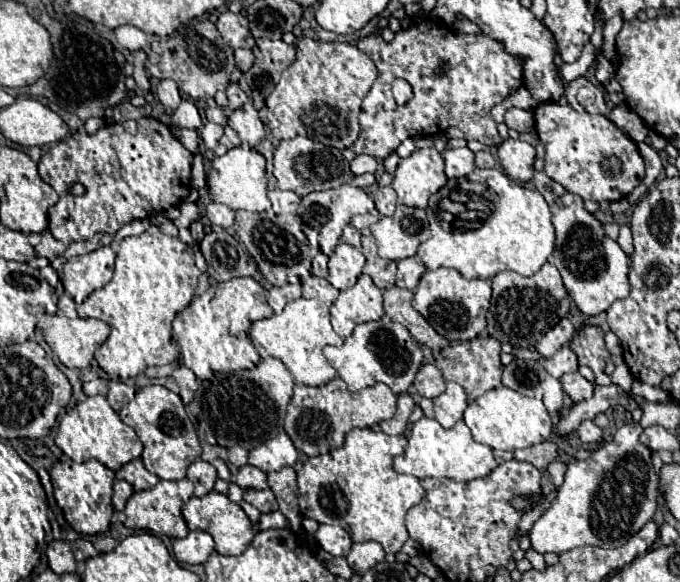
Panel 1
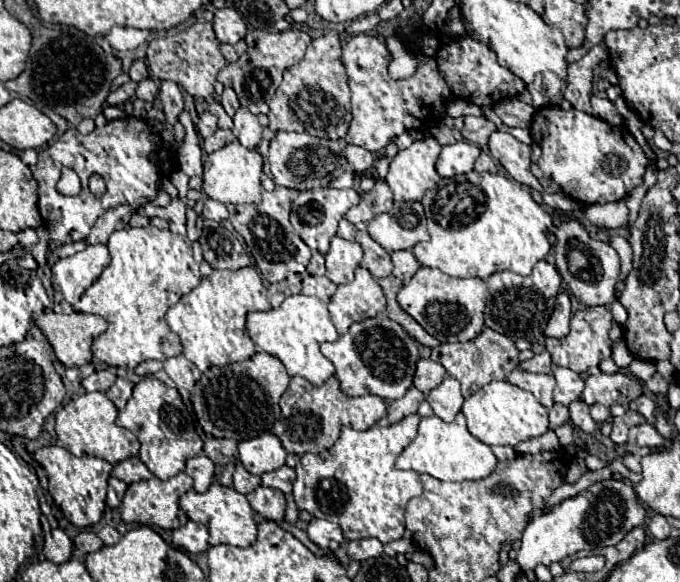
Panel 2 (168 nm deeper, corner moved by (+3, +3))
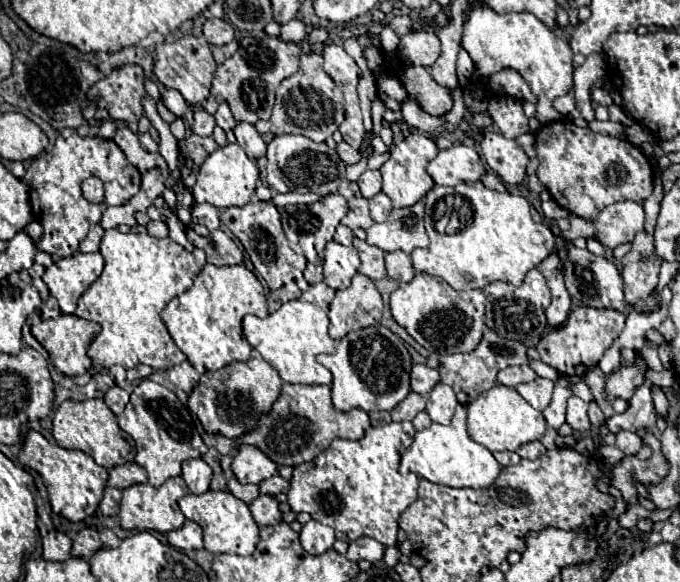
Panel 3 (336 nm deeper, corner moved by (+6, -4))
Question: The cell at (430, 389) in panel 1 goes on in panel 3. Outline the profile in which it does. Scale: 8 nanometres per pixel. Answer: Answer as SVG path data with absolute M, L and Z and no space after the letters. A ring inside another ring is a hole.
M426 364L412 366L412 392L426 396L438 384L438 380L440 380L438 372L428 368Z

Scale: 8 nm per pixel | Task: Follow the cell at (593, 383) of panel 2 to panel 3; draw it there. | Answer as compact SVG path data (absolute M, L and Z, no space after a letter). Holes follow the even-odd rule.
M640 360L634 366L622 366L620 370L608 374L604 388L608 402L614 402L616 398L630 400L632 392L636 392L636 388L644 384L644 372L646 372L646 362Z

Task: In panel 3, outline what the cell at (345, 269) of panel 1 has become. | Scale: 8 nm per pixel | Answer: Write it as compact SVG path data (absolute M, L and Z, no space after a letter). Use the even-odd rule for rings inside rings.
M328 242L324 250L324 282L332 290L348 288L352 276L360 268L360 258L354 248L342 246L338 242Z

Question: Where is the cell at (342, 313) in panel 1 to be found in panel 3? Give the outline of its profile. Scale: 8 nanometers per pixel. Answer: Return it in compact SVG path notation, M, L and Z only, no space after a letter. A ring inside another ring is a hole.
M354 274L350 288L338 290L330 304L330 336L344 338L350 330L374 326L382 318L382 296L364 274Z

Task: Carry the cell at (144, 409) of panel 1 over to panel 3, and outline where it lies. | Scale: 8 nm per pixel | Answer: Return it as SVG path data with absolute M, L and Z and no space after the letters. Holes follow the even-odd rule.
M142 380L130 401L124 408L124 416L118 418L118 424L124 432L128 432L136 442L136 464L140 464L148 472L148 480L152 486L162 486L168 478L180 476L180 464L190 458L200 458L206 454L208 446L202 442L196 424L188 412L188 408L176 398L168 388Z

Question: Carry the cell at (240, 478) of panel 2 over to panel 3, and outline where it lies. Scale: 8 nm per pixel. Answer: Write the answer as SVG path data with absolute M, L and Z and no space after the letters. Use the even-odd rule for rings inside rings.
M232 478L232 480L228 480L228 490L236 496L236 498L240 498L242 502L246 502L246 504L250 504L254 498L258 498L258 486L256 484L240 484L236 478Z

